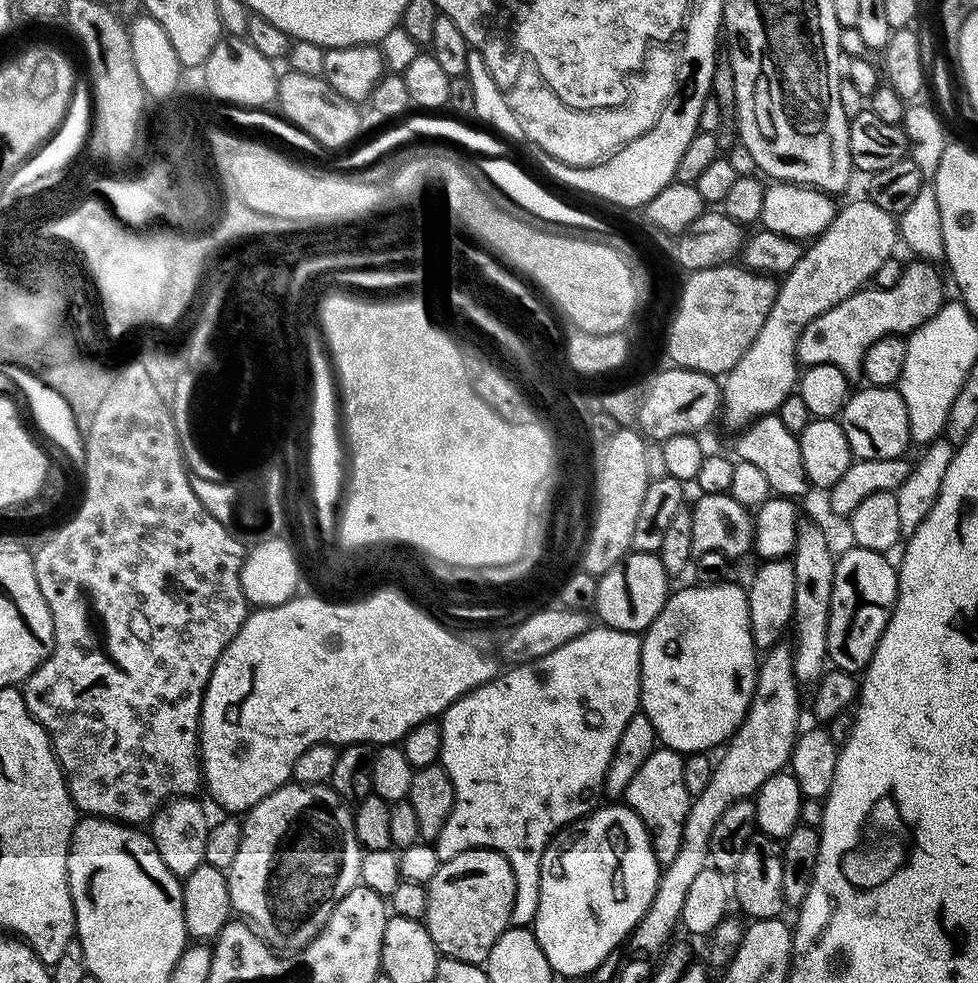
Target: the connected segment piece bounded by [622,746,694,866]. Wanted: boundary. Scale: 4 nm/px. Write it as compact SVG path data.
M658 746L638 769L638 774L634 774L630 786L626 786L622 797L623 803L631 808L634 814L638 814L638 818L644 823L652 843L654 858L661 866L674 862L682 846L682 830L686 830L686 814L694 799L686 790L686 781L682 774L683 765L684 756L681 753L673 748Z

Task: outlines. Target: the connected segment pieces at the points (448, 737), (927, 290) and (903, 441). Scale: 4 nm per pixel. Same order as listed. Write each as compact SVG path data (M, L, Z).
M603 626L589 627L578 638L566 642L566 646L558 646L550 654L546 654L540 660L531 660L525 664L509 667L508 673L498 674L492 680L487 680L482 686L472 689L465 696L459 696L444 713L440 720L442 730L442 750L439 763L444 765L446 774L450 774L450 782L454 782L454 810L442 826L442 834L434 842L434 847L440 861L454 858L454 854L462 854L462 850L471 848L492 848L500 852L510 862L516 879L516 897L514 898L514 910L512 911L512 924L516 926L528 926L535 921L538 902L540 901L540 867L542 866L542 854L546 846L552 841L552 837L561 828L568 827L576 820L582 820L589 812L593 811L601 803L604 791L604 775L610 766L610 758L614 754L614 746L618 746L618 738L622 738L622 730L626 730L626 722L640 708L640 645L641 637L635 632L623 632Z
M914 262L904 269L902 278L894 286L883 290L865 286L850 298L838 302L818 318L805 326L798 338L797 361L801 365L833 364L846 374L849 381L861 379L864 371L864 355L878 338L903 337L932 319L946 303L944 284L936 273L937 265L932 262Z
M863 387L849 395L838 417L842 430L846 430L846 442L850 442L853 457L857 460L903 457L913 441L906 402L899 387Z

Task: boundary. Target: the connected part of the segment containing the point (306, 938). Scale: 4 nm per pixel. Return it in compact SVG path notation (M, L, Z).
M289 782L262 798L243 817L242 846L238 846L234 862L226 869L230 902L233 913L247 921L273 952L302 951L328 925L337 902L357 887L362 849L356 840L353 815L353 809L328 784Z

